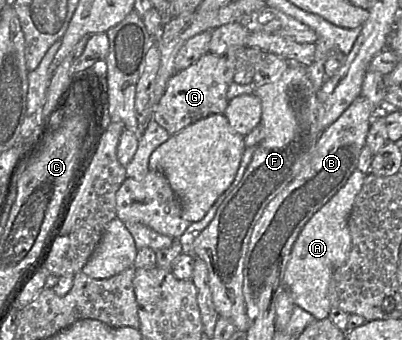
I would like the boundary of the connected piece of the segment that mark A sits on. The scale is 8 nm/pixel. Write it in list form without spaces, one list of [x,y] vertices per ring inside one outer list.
[[[355,170],[345,185],[305,224],[297,237],[284,273],[284,284],[295,305],[313,315],[316,320],[328,317],[332,308],[329,286],[333,272],[347,260],[351,250],[348,219],[366,174]]]

